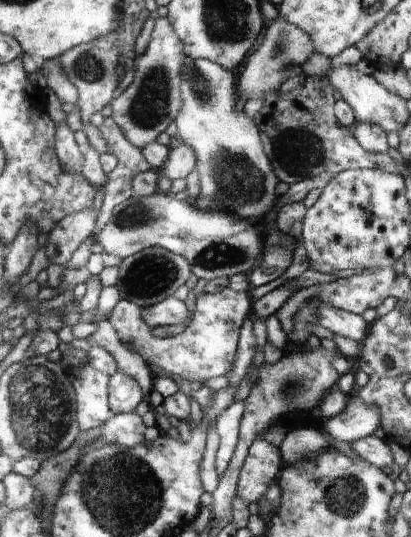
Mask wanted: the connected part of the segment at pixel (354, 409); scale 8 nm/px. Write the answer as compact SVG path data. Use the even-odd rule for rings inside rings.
M355 393L349 395L346 410L325 420L324 429L332 438L344 442L356 442L360 438L373 436L381 426L380 412L366 406Z

